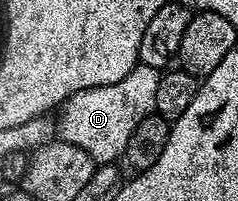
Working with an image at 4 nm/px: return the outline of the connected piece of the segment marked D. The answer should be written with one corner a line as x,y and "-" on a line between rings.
139,63
120,79
120,83
76,91
76,95
62,102
57,110
57,136
72,143
72,147
80,147
80,151
88,151
96,163
117,162
126,152
128,138
136,131
136,123
154,113
156,86
161,78
159,70

